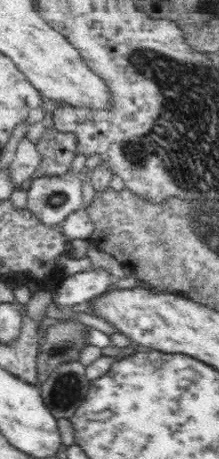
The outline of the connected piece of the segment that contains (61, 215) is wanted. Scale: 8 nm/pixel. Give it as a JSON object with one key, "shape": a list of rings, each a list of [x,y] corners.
{"shape":[[[74,158],[70,172],[34,179],[28,189],[28,209],[43,224],[61,224],[68,215],[83,210],[83,188],[79,179],[86,159]]]}

